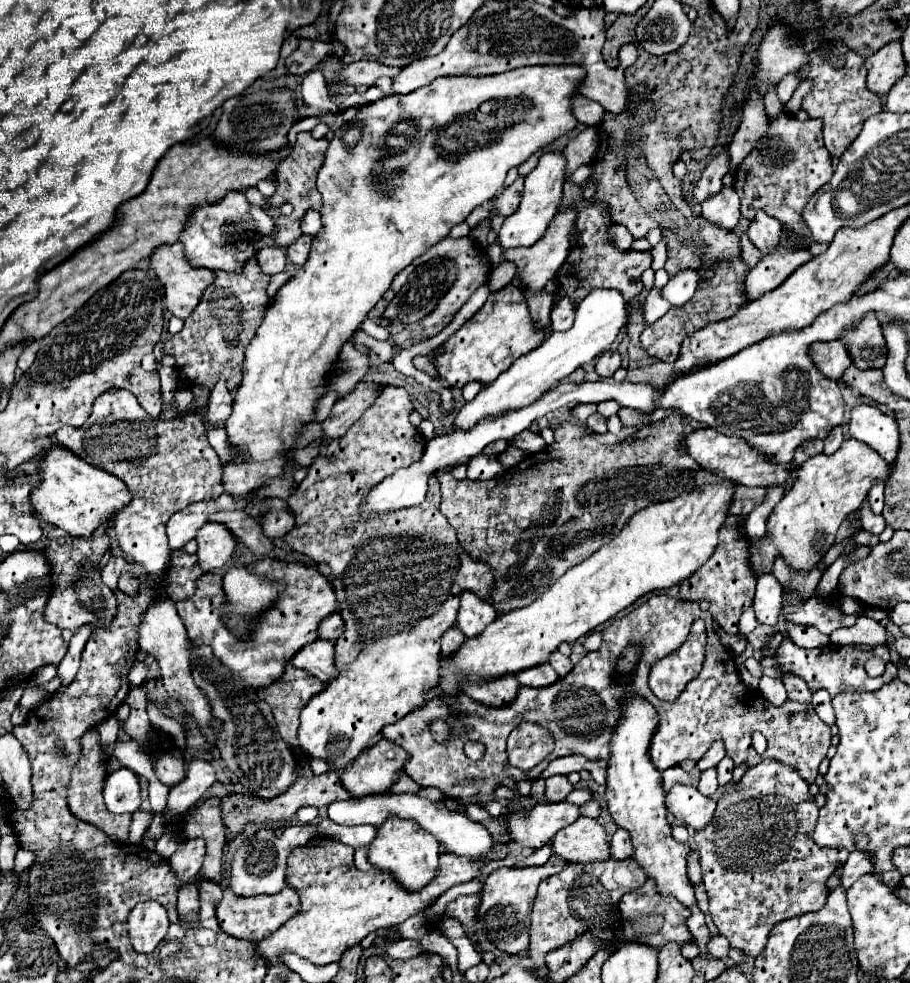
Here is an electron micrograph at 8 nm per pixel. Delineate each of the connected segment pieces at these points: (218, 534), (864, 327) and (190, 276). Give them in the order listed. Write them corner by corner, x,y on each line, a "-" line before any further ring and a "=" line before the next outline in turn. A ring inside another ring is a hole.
215,522
203,524
199,528
195,540
199,544
197,558
205,572
213,572
213,570
221,568
233,556
235,538
223,524
215,524
=
869,312
863,320
859,320
859,324
855,324
855,328
851,328
851,332
843,332
843,338
839,340
845,344
855,368
883,368
887,348
881,324
875,314
=
177,242
173,246
161,246
161,248
157,248
155,254
151,256
151,268
155,270
157,278
165,286
165,300
167,300
169,312
173,316
177,316
177,318
183,318
183,320
195,310
195,306
199,304
205,288
211,284
211,280
215,280
215,272
213,270
193,268
189,264
189,260
185,258
181,242

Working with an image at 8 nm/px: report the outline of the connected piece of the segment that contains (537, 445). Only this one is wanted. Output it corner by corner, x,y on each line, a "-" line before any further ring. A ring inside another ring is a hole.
525,430
519,436
515,436
513,440
509,440
509,444
517,444
517,442
519,442
519,448
527,450
527,452
539,452
545,448
545,440
539,434
533,434
531,430

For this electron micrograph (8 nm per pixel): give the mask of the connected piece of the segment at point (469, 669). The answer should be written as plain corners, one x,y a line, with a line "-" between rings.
723,480
667,502
655,502
651,508
631,516
609,544
601,546
583,564
567,570
549,592
525,608
501,614
481,636
465,640
451,658
443,658
441,680
435,692
441,692
443,700
449,702
459,698
457,682
461,676
497,678
543,664
561,642
575,642
643,594
669,590
691,578
715,552
719,528
723,528
723,520
729,516
735,488
737,482

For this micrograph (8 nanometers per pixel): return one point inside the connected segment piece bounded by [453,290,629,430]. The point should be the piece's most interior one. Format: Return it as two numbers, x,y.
601,315

